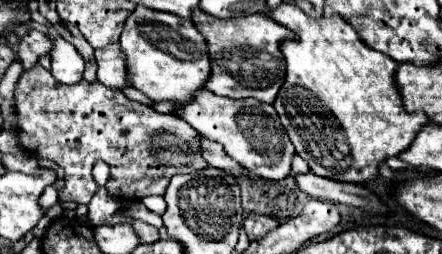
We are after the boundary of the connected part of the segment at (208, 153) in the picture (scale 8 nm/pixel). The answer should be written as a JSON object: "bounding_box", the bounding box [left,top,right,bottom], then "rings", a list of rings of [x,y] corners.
{"bounding_box":[199,136,247,176],"rings":[[[199,136],[199,142],[201,142],[201,154],[203,158],[215,166],[215,168],[223,168],[225,172],[231,172],[233,176],[247,176],[247,170],[243,170],[239,164],[235,164],[235,160],[231,160],[225,152],[223,152],[223,146],[219,142],[213,142],[205,136]]]}

